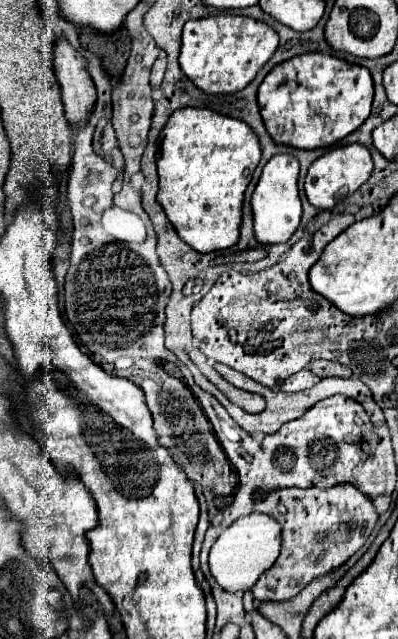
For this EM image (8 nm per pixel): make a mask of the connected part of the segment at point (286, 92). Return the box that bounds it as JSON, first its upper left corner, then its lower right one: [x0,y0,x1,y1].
[258,52,374,150]

